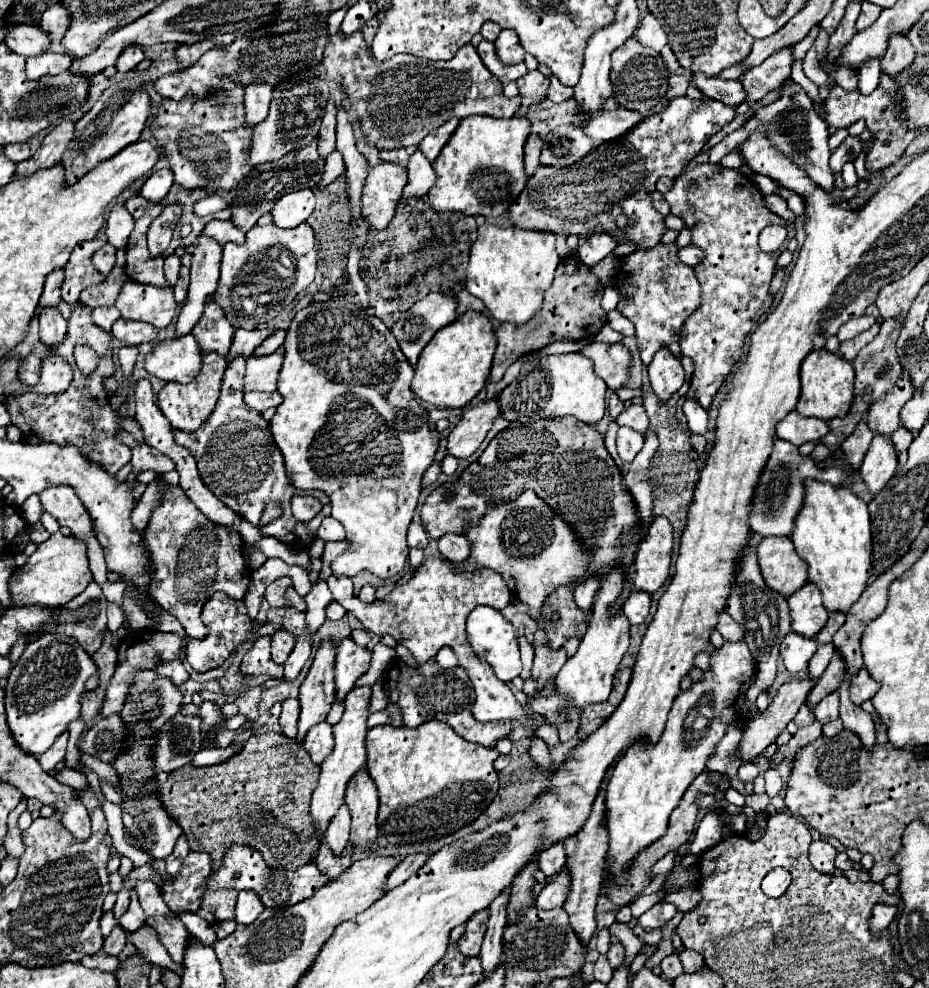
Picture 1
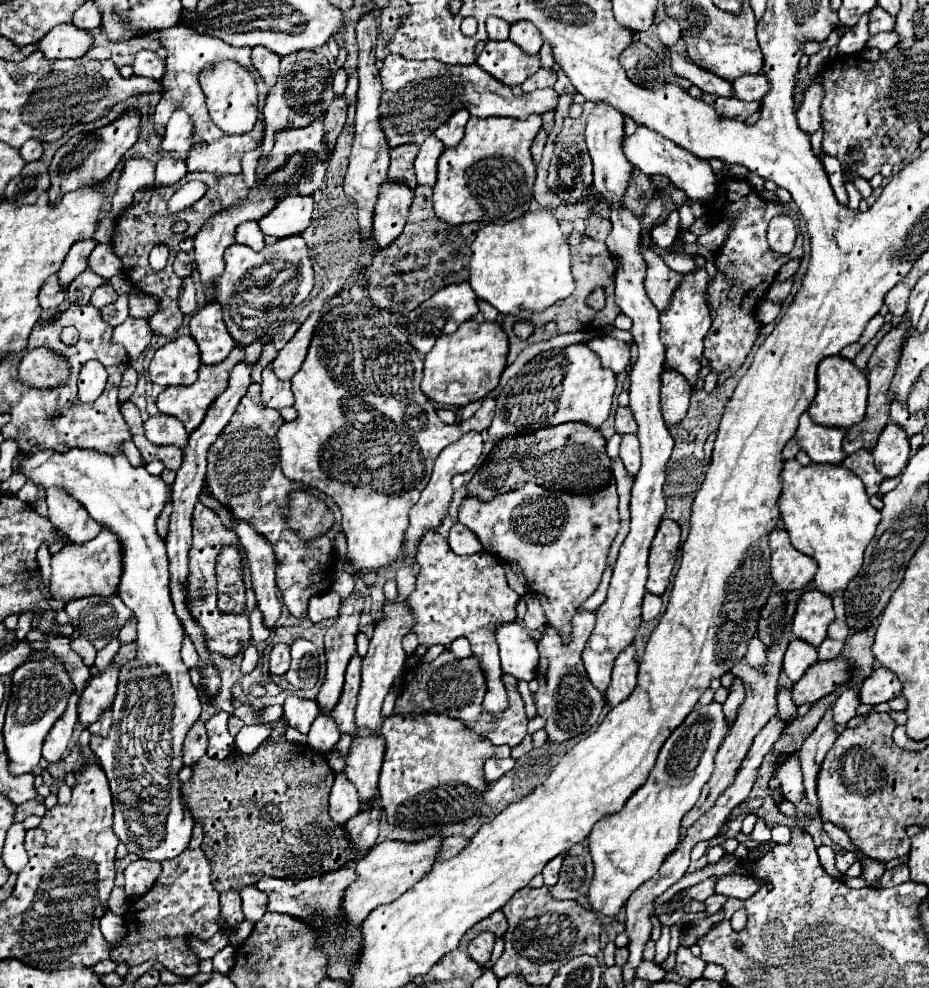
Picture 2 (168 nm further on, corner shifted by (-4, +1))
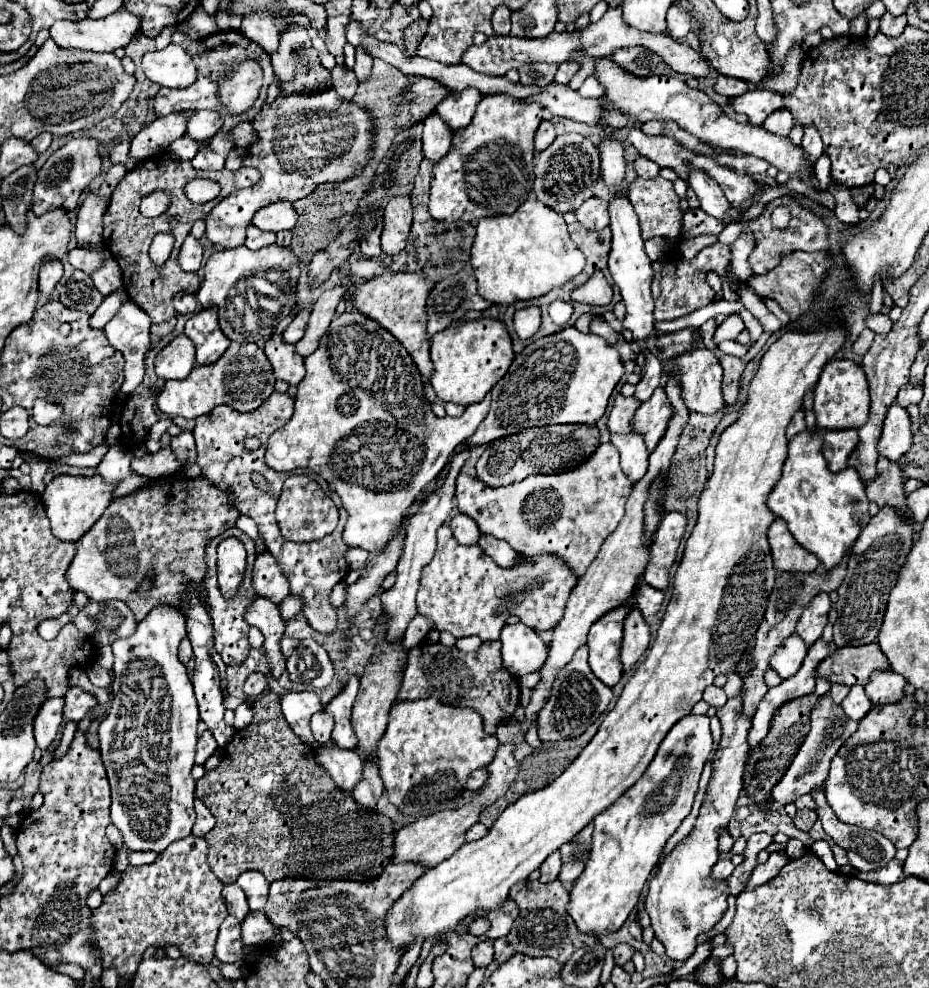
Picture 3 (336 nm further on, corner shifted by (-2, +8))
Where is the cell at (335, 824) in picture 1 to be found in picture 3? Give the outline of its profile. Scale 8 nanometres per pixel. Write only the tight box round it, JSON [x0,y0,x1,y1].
[315,746,363,792]

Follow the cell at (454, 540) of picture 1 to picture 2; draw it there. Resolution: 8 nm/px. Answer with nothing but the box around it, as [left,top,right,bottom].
[449,523,481,555]

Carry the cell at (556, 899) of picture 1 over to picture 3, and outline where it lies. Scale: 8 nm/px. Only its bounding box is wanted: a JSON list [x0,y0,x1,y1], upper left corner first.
[559,822,593,882]

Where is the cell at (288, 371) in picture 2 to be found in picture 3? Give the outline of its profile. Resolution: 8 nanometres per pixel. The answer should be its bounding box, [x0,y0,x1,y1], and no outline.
[295,286,347,356]

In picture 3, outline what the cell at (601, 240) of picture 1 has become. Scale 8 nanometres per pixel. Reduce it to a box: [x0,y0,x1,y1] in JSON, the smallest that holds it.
[575,198,609,230]

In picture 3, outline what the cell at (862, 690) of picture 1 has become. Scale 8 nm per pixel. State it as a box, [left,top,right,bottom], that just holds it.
[865,670,907,706]

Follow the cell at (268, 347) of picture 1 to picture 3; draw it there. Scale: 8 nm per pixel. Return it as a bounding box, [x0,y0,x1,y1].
[283,306,311,344]

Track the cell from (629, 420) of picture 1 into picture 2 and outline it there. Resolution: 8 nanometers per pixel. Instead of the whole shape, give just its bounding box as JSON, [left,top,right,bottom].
[615,407,637,433]

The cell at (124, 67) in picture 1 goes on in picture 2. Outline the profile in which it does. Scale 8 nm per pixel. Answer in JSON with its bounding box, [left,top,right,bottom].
[133,51,165,81]

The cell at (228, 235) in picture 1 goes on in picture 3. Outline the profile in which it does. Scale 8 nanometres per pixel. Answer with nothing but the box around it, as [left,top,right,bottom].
[245,224,275,250]

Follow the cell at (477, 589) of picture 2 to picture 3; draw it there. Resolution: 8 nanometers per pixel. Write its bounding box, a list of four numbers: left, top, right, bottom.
[417,522,577,642]

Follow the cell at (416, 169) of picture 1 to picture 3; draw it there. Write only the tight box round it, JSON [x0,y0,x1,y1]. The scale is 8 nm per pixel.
[423,114,453,162]

